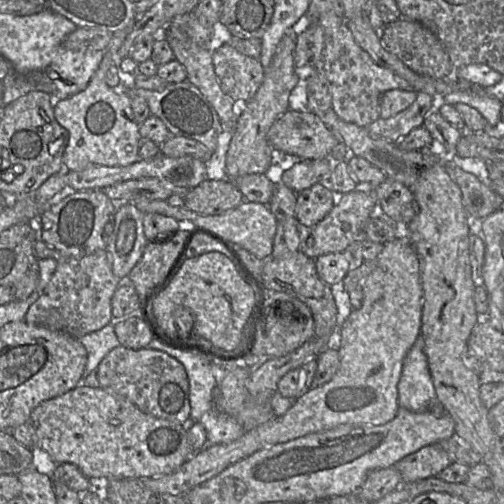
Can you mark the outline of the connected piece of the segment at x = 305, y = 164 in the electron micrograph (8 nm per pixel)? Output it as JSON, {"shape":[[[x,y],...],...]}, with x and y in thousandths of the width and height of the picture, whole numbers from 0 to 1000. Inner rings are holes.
{"shape":[[[655,313],[593,317],[562,343],[558,361],[593,383],[627,363],[649,363],[661,325]]]}

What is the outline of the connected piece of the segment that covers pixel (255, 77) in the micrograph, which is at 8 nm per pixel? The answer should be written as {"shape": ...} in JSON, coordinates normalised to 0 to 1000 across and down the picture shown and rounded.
{"shape":[[[452,85],[429,97],[421,115],[427,147],[446,187],[470,208],[504,192],[526,145],[512,117],[476,105]]]}

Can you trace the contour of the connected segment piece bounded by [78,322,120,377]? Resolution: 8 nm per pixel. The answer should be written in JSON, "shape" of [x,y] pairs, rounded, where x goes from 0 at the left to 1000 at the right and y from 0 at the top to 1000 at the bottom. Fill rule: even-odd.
{"shape":[[[220,639],[202,653],[181,659],[155,673],[173,696],[173,718],[165,748],[190,736],[200,714],[238,681],[226,659],[226,641]]]}

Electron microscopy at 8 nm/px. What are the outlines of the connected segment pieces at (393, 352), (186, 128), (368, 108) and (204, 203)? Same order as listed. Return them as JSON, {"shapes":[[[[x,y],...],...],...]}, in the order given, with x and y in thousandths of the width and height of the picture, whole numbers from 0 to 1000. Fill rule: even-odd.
{"shapes":[[[[792,466],[762,484],[760,496],[744,514],[742,536],[722,554],[720,599],[714,611],[700,613],[673,647],[661,683],[671,692],[675,726],[649,760],[605,774],[583,794],[573,813],[534,835],[488,855],[476,869],[417,883],[387,897],[357,929],[329,940],[276,948],[284,960],[313,984],[357,986],[427,946],[448,927],[484,911],[512,893],[563,879],[597,865],[661,851],[681,841],[760,843],[780,833],[792,812],[790,760],[802,712],[835,663],[839,573],[833,546],[833,516],[810,466]]],[[[369,159],[355,165],[335,165],[323,179],[317,181],[300,181],[270,173],[254,175],[244,181],[250,181],[258,194],[266,190],[278,190],[286,194],[296,210],[300,228],[306,228],[323,240],[339,270],[365,270],[389,278],[407,288],[419,302],[427,300],[431,292],[431,274],[442,260],[442,248],[438,246],[433,226],[423,210],[375,161]]],[[[651,22],[635,30],[631,46],[643,62],[641,145],[657,175],[659,218],[675,236],[728,252],[754,234],[754,198],[764,183],[819,179],[806,159],[736,117],[706,85],[679,30]]],[[[409,355],[369,381],[359,399],[369,413],[399,427],[435,427],[468,413],[484,397],[482,385],[456,355]]]]}

